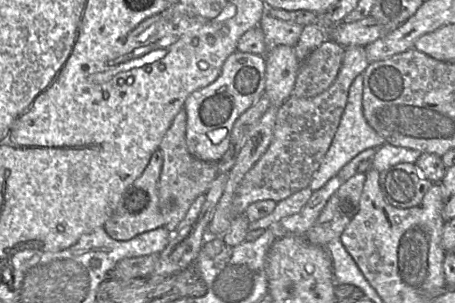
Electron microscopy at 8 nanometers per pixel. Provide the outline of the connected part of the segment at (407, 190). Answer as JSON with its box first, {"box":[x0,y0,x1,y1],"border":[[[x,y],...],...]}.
{"box":[379,163,432,208],"border":[[[413,163],[396,164],[379,172],[379,187],[383,198],[396,208],[417,206],[432,185]]]}

